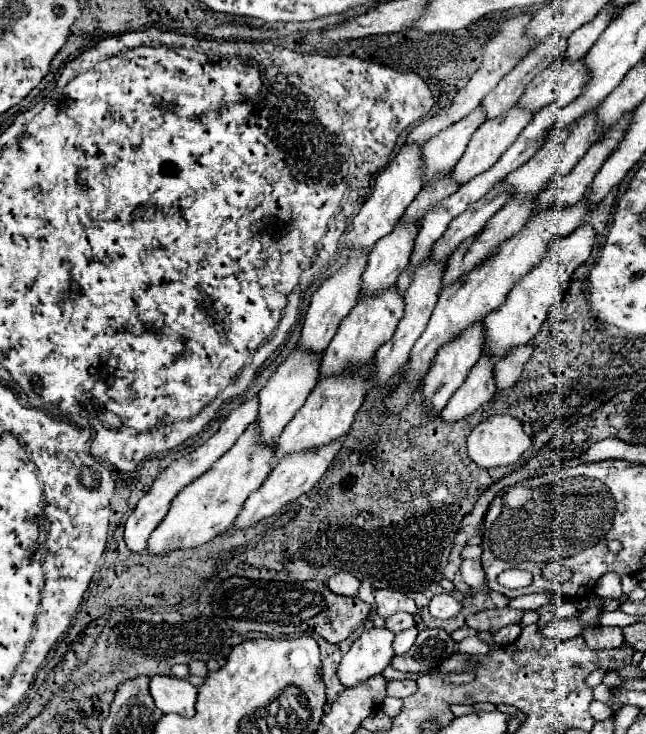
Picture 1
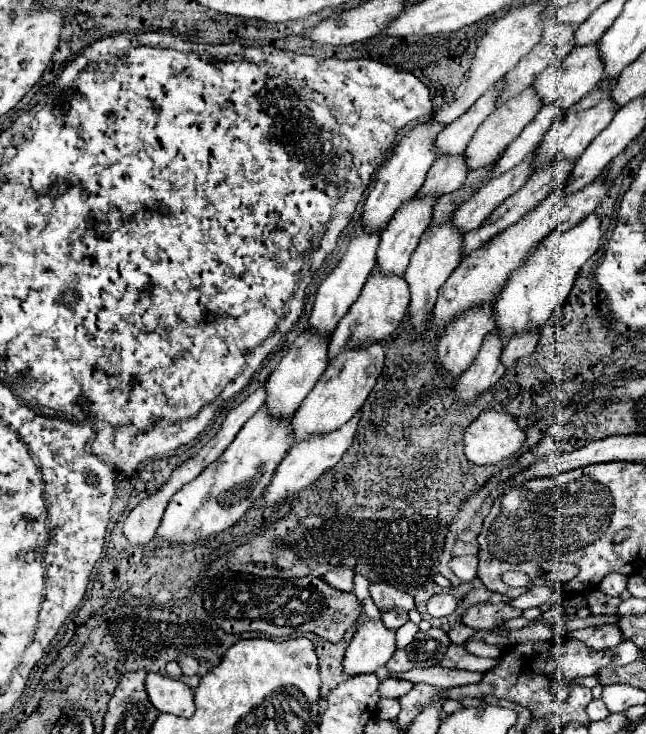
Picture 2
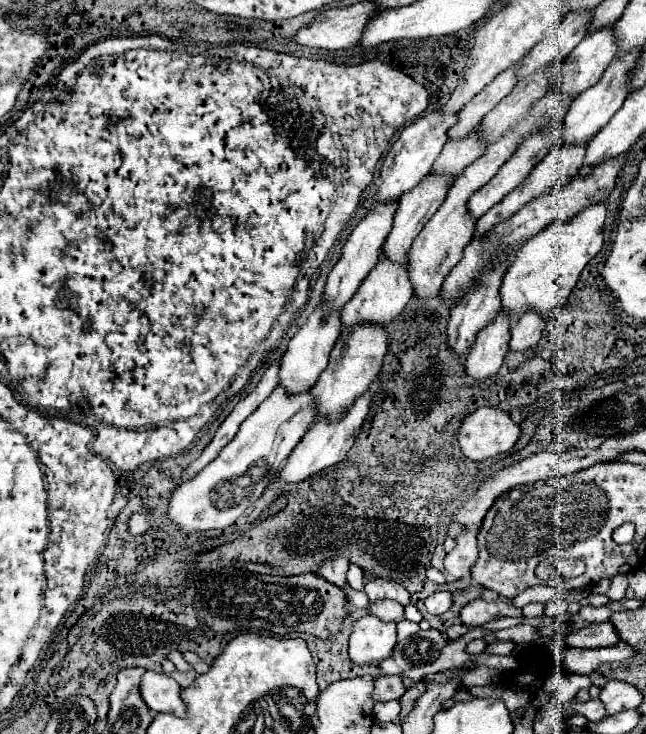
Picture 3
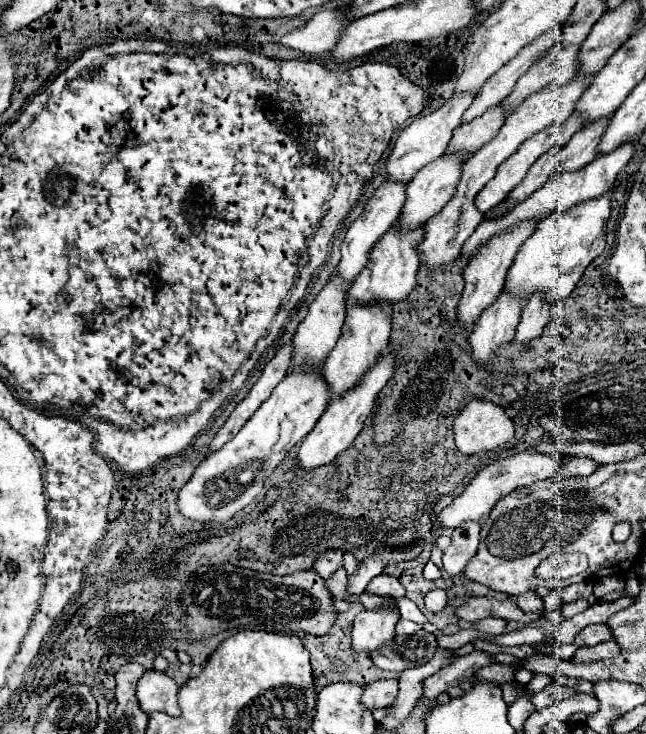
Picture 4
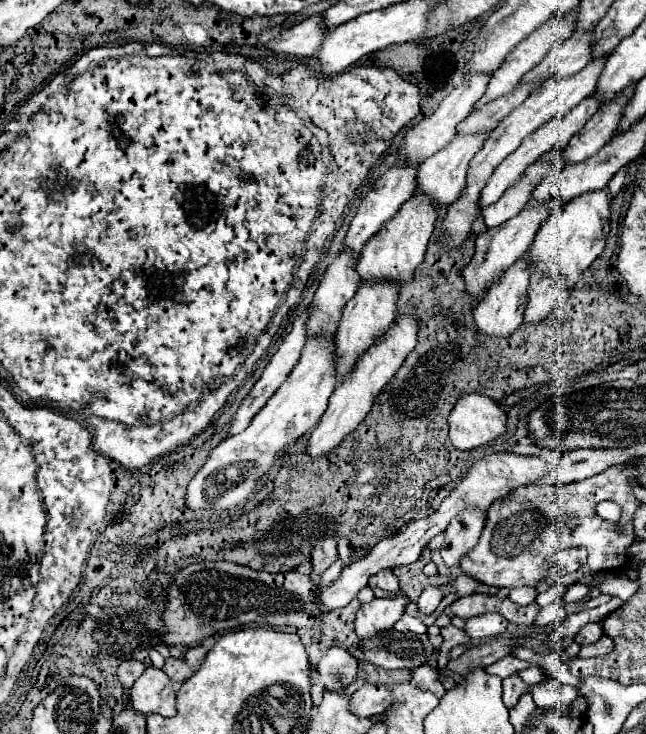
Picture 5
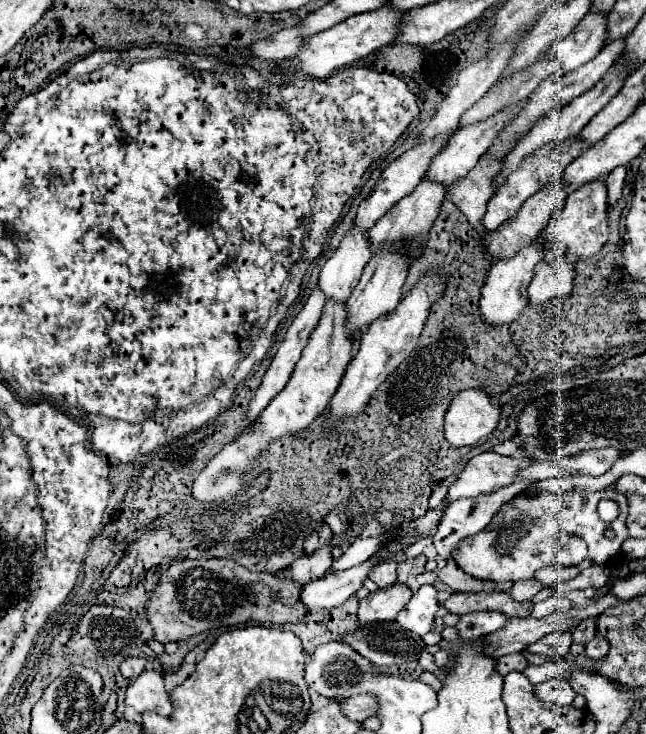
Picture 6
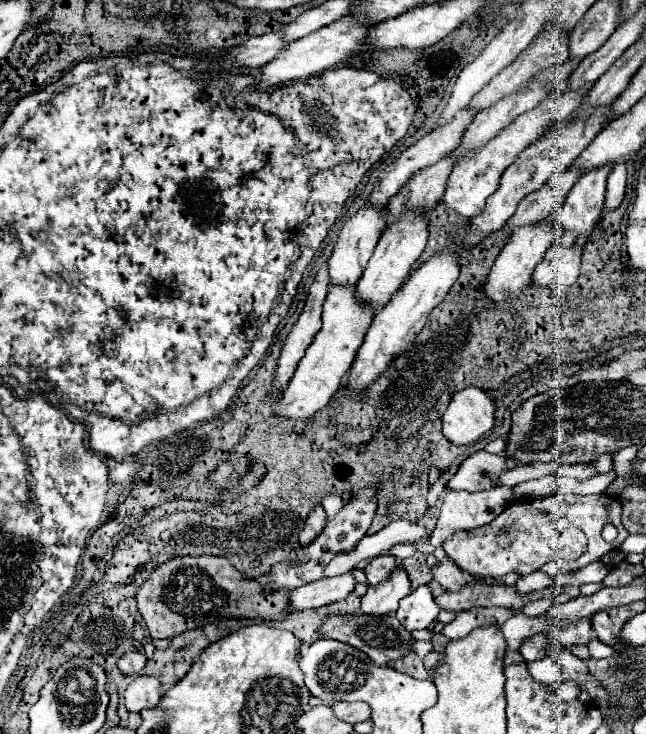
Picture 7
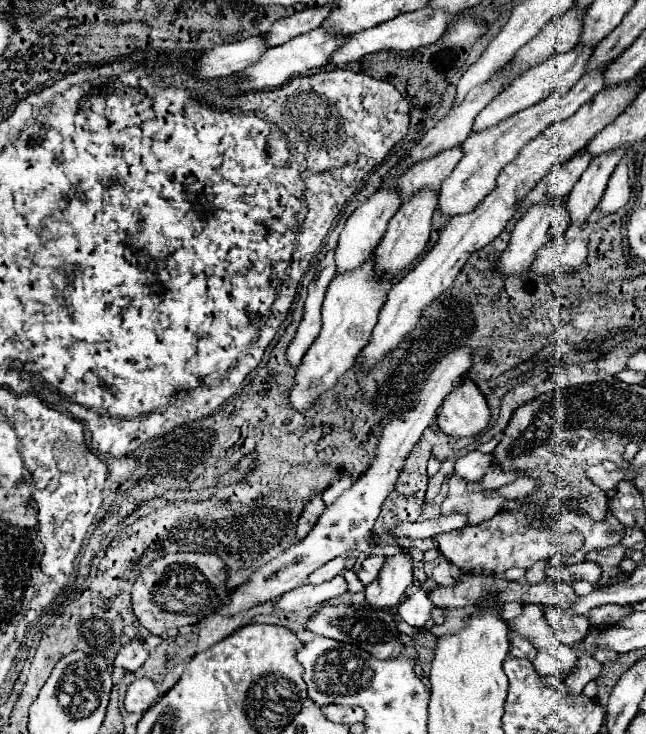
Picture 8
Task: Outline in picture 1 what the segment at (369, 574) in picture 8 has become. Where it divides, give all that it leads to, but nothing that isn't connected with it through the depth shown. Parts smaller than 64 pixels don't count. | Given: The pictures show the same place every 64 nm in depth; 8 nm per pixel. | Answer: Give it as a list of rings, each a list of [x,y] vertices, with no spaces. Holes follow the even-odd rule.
[[[376,590],[374,598],[376,598],[376,612],[382,618],[390,618],[392,614],[398,614],[398,612],[408,612],[412,616],[420,614],[414,600],[398,590]]]

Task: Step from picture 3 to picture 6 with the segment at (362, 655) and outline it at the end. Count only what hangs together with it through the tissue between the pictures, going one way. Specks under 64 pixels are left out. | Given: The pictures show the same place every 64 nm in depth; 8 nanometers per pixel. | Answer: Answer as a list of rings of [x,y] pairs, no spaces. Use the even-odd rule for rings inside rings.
[[[402,584],[370,594],[368,598],[360,600],[360,608],[358,608],[360,626],[394,622],[410,598],[412,598],[412,592]]]

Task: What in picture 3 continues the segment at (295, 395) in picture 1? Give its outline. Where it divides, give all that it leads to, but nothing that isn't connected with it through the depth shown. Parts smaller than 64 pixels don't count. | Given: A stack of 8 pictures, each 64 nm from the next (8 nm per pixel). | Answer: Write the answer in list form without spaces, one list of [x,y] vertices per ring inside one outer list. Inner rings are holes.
[[[318,306],[312,312],[312,316],[306,320],[306,324],[288,342],[288,350],[280,362],[278,386],[284,388],[286,392],[290,392],[292,396],[308,392],[316,384],[318,376],[324,372],[324,368],[328,364],[332,344],[336,342],[336,332],[340,332],[340,316],[320,316],[320,306]]]

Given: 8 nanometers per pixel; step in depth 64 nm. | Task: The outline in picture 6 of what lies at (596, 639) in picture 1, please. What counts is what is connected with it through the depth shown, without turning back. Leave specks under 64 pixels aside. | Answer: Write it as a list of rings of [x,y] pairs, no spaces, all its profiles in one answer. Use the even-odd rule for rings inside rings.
[[[584,620],[584,622],[572,632],[572,640],[574,640],[576,644],[586,644],[586,642],[590,642],[596,634],[598,634],[598,632],[596,632],[596,622],[594,622],[594,620]]]

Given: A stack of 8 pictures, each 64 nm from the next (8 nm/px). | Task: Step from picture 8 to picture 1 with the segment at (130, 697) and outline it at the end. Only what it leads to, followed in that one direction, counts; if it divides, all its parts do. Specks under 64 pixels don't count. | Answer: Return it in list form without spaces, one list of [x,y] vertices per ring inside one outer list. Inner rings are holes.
[[[154,676],[150,682],[150,694],[164,714],[174,712],[182,718],[190,718],[194,714],[198,688],[182,678]]]

